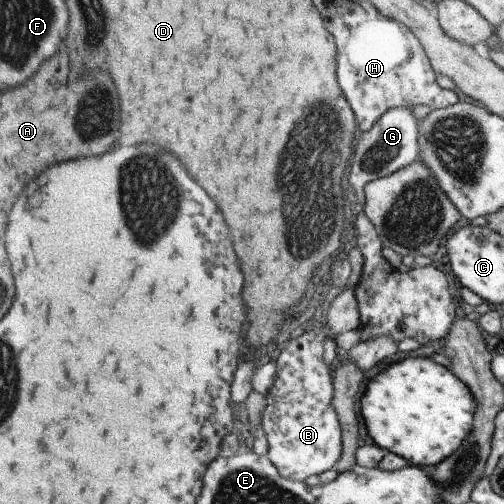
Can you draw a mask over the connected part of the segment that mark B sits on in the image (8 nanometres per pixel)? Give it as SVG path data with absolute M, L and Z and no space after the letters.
M324 331L290 334L278 359L279 375L267 397L262 426L270 442L269 457L282 476L304 483L310 476L320 476L342 458L342 441L337 412L332 408L332 376L324 362Z

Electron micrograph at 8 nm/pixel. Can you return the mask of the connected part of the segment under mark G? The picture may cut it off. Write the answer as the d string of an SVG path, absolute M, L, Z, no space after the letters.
M392 107L364 131L360 137L359 148L351 166L351 175L346 177L346 186L350 186L353 199L363 202L365 187L373 180L390 176L397 170L406 168L419 158L419 126L413 107Z

